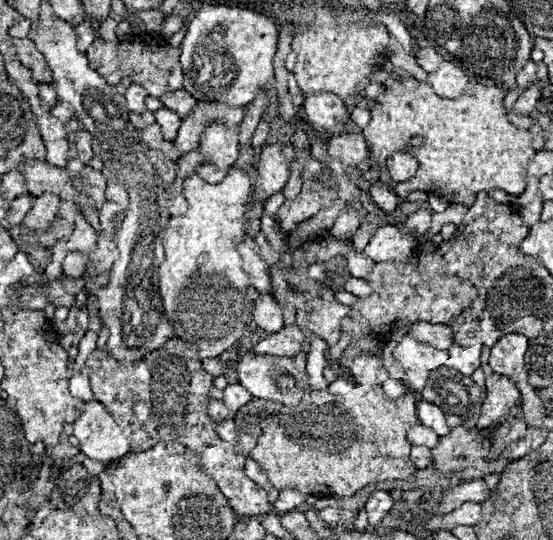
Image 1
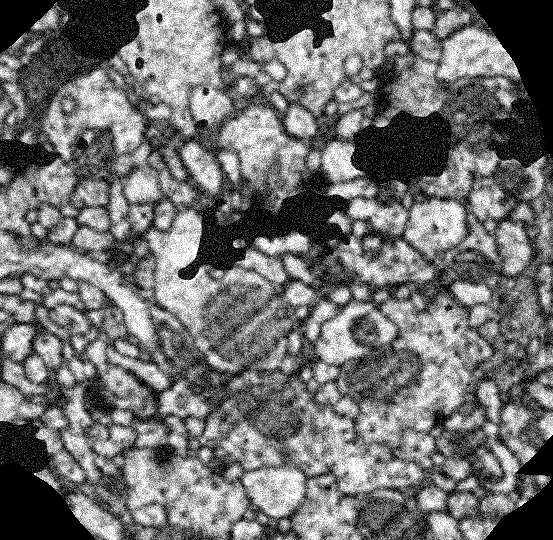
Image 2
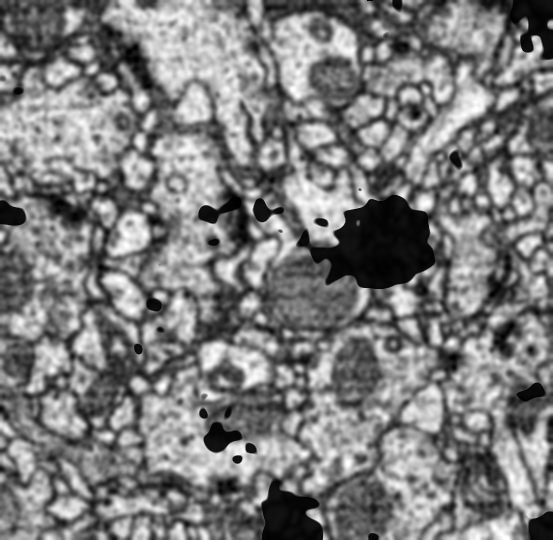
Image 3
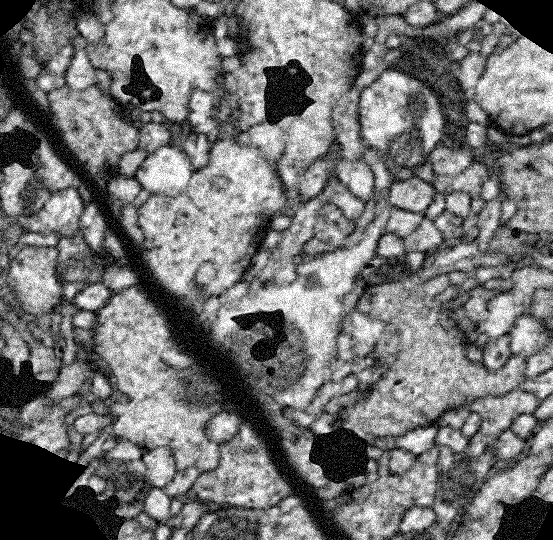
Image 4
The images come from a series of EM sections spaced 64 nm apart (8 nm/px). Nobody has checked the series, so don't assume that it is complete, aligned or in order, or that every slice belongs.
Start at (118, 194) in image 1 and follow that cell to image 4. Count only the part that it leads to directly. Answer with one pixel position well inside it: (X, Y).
(435, 285)

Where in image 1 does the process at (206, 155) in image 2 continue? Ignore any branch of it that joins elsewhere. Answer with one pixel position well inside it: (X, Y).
(272, 173)

